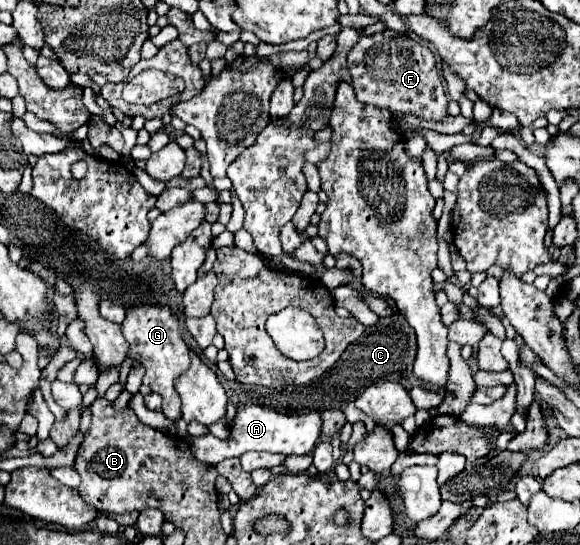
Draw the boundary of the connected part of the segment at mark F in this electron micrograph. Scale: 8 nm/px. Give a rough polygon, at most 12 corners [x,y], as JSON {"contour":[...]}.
{"contour":[[408,34],[350,50],[358,102],[430,122],[448,116],[434,52]]}

